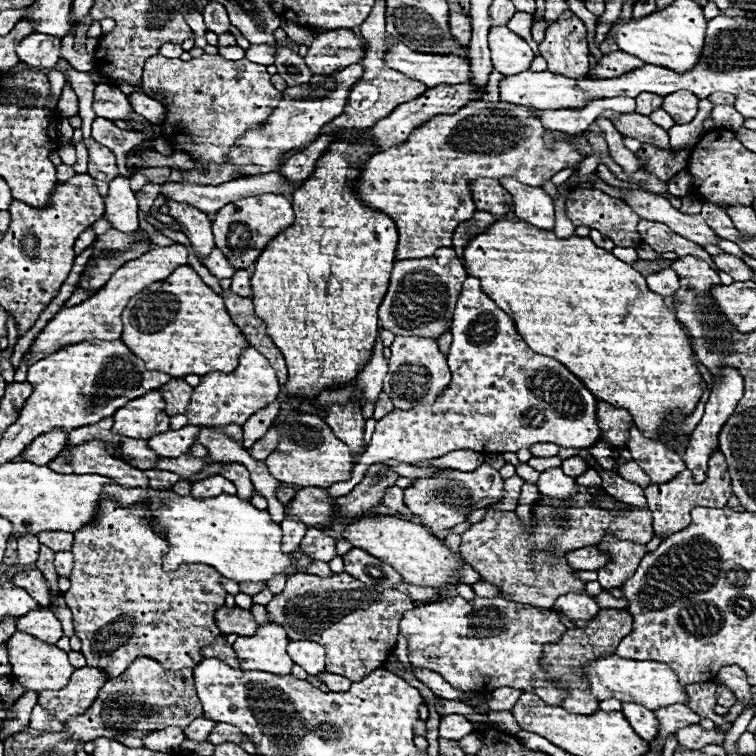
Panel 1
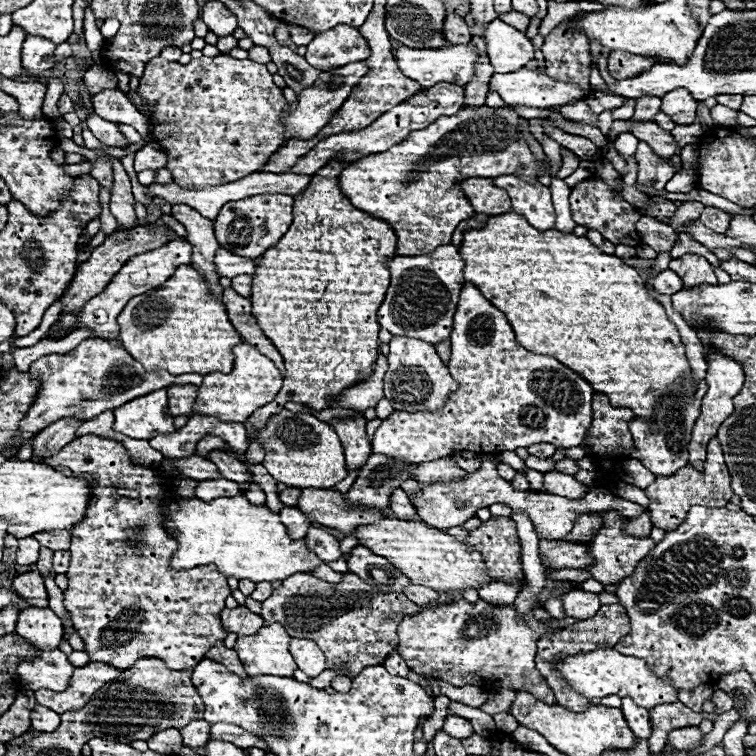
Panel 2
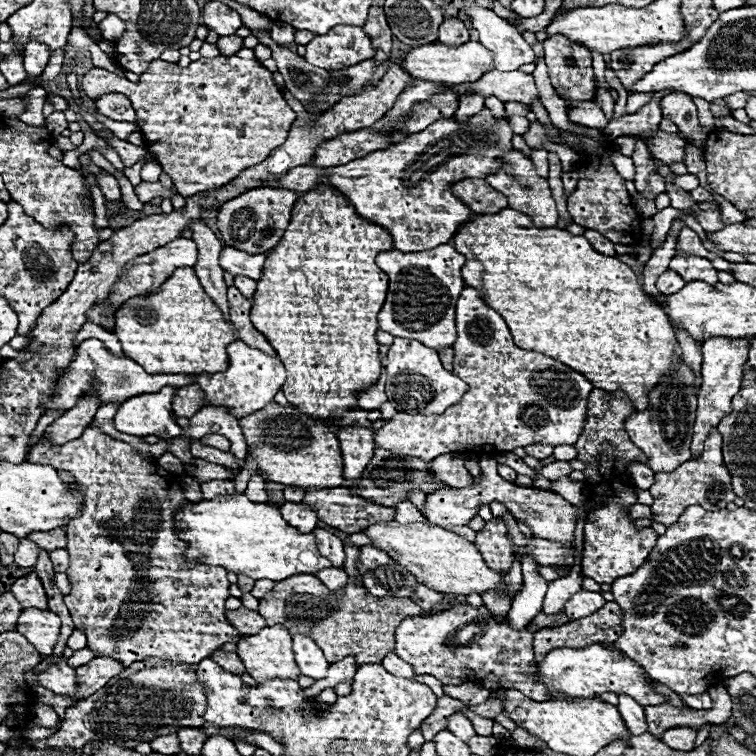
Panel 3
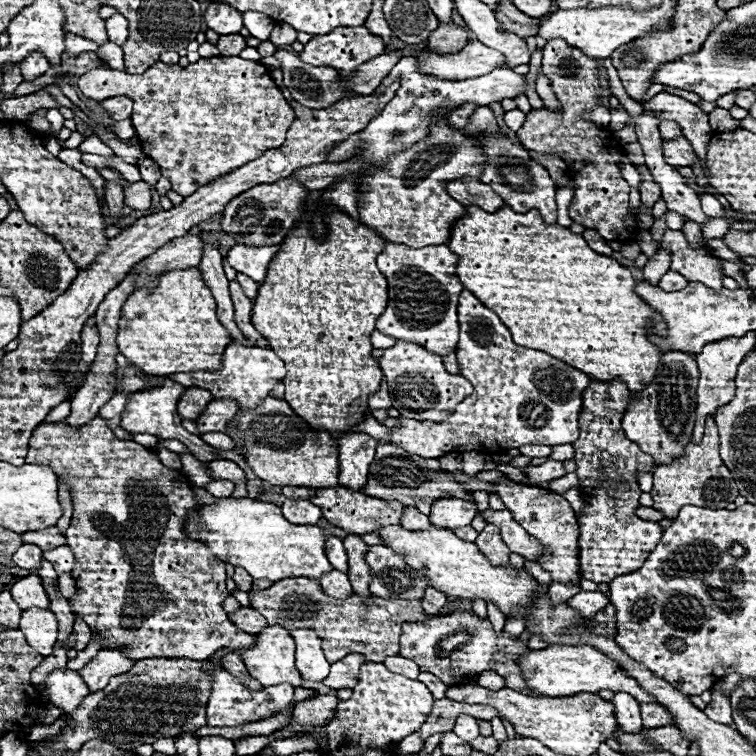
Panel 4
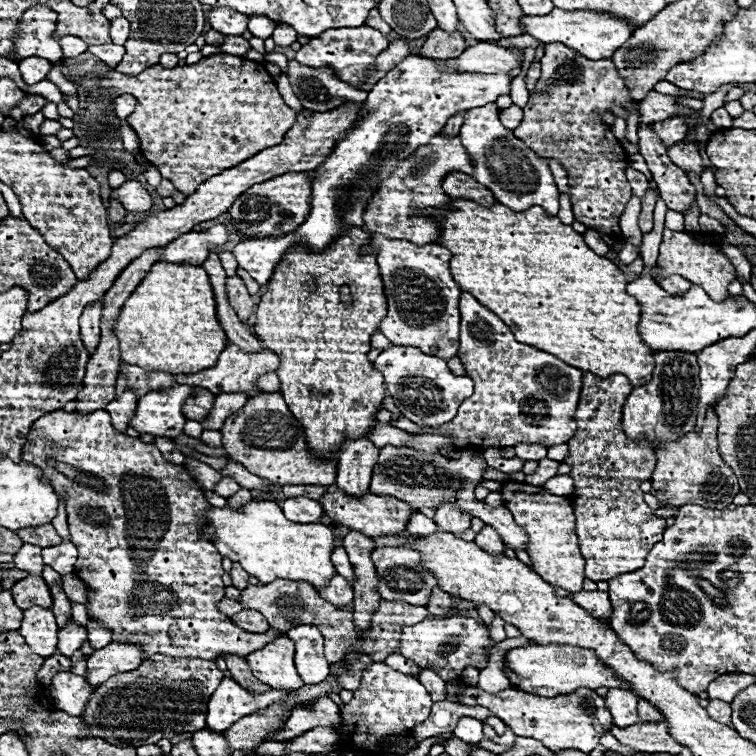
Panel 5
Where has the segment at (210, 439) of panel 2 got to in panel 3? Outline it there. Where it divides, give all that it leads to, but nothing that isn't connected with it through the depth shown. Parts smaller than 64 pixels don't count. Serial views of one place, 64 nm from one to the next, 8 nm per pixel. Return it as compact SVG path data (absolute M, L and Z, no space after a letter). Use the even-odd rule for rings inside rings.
M210 434L210 436L204 436L200 442L202 442L204 446L214 446L214 448L230 450L230 442L228 442L224 436L218 436L218 434Z

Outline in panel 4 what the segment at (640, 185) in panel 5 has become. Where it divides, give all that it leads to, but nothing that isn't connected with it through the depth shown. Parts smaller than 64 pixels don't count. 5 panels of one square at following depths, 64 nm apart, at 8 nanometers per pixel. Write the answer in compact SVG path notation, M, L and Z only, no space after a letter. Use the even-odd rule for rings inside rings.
M622 155L618 162L621 174L623 178L626 178L626 182L630 184L630 186L640 186L640 174L636 167L631 163L629 158L626 155Z

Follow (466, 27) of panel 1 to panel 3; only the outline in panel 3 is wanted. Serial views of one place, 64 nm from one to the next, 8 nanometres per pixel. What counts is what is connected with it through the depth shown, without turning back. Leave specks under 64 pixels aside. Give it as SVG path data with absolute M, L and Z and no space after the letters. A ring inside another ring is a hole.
M446 18L440 24L438 32L438 42L440 44L450 44L450 46L460 46L470 40L468 30L458 30L458 18Z

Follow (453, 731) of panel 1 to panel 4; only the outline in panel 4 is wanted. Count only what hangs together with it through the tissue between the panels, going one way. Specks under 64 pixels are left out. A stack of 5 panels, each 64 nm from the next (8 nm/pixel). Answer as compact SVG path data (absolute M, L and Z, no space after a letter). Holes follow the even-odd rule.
M460 714L456 718L456 724L454 724L454 734L460 736L462 740L466 740L466 742L474 740L478 736L478 722L476 722L476 718L472 718L468 714Z

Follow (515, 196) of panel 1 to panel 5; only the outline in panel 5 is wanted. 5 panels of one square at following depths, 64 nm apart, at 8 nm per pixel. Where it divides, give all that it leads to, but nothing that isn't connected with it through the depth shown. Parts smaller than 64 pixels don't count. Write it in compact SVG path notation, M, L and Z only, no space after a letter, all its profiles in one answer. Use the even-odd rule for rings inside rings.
M486 104L482 108L472 108L466 112L466 120L460 130L460 140L474 160L474 180L486 184L496 200L514 212L524 212L530 206L542 206L548 216L558 214L558 196L552 172L544 158L534 150L526 148L512 130L504 128L500 122L500 110L496 104Z

